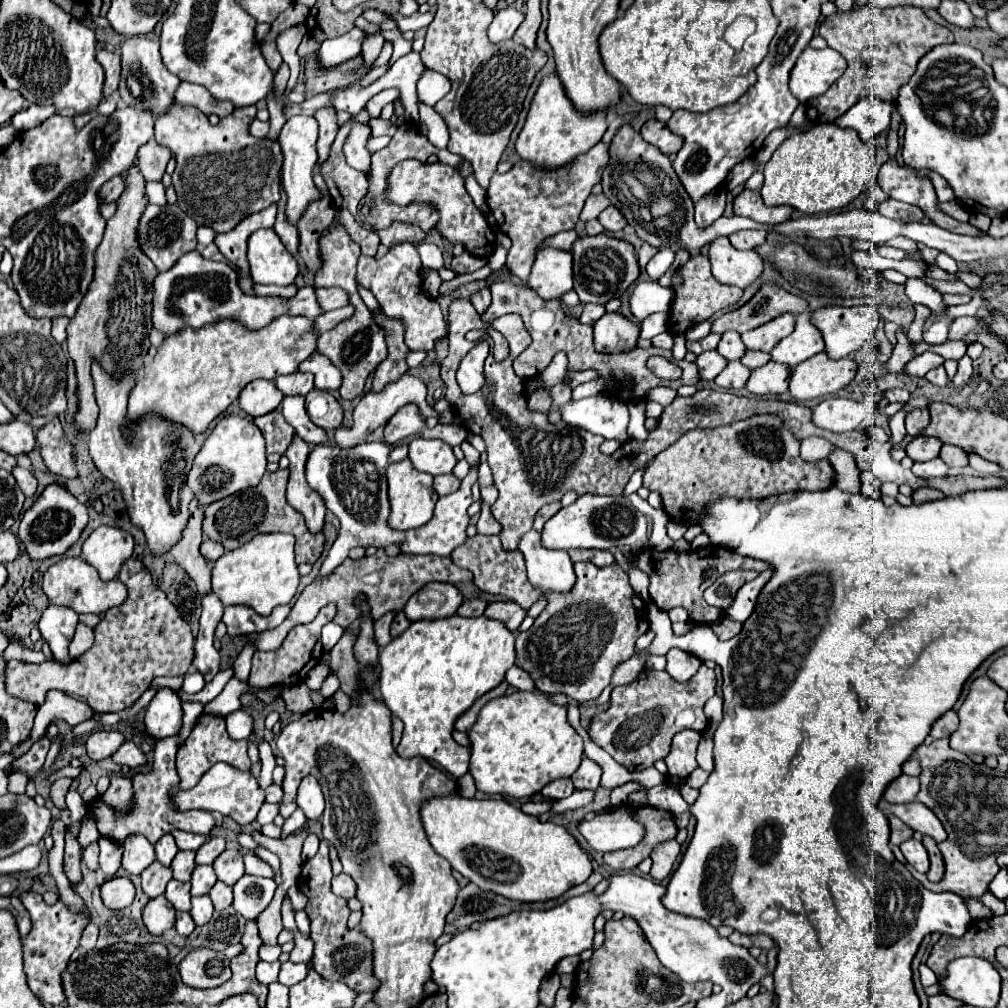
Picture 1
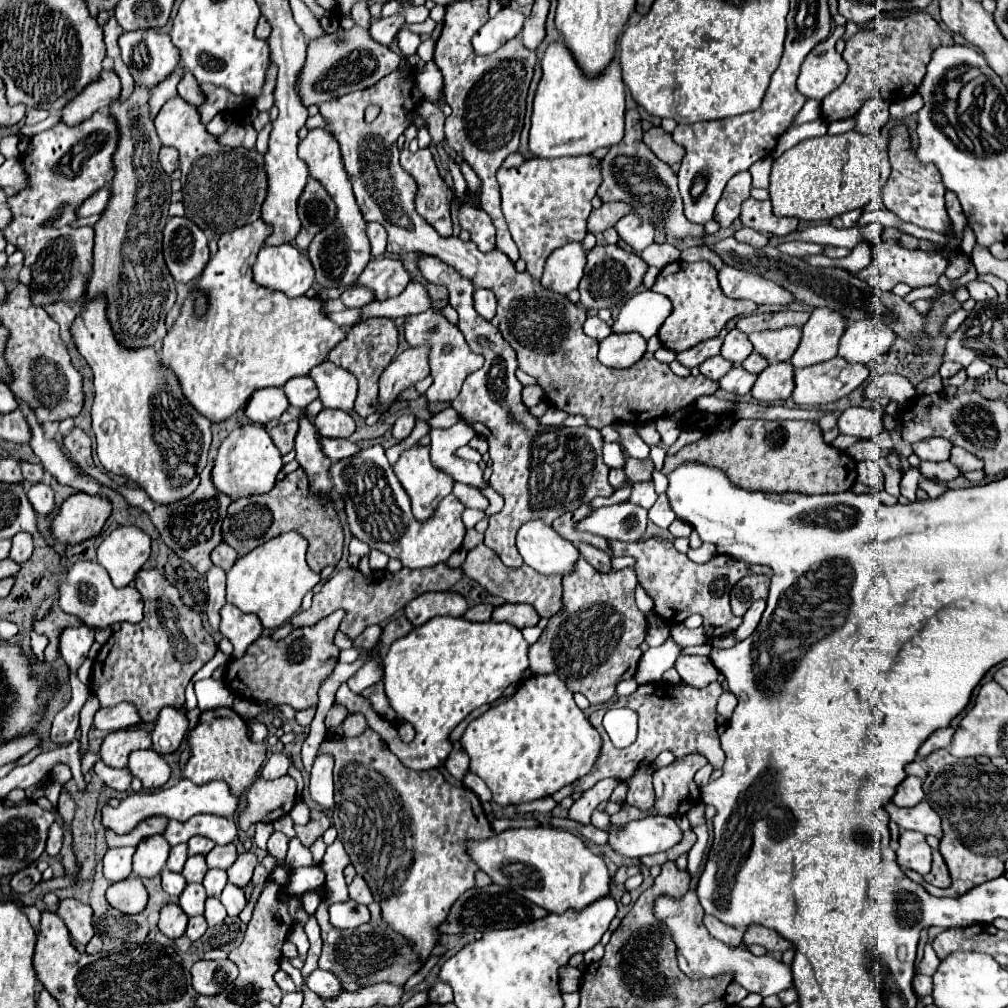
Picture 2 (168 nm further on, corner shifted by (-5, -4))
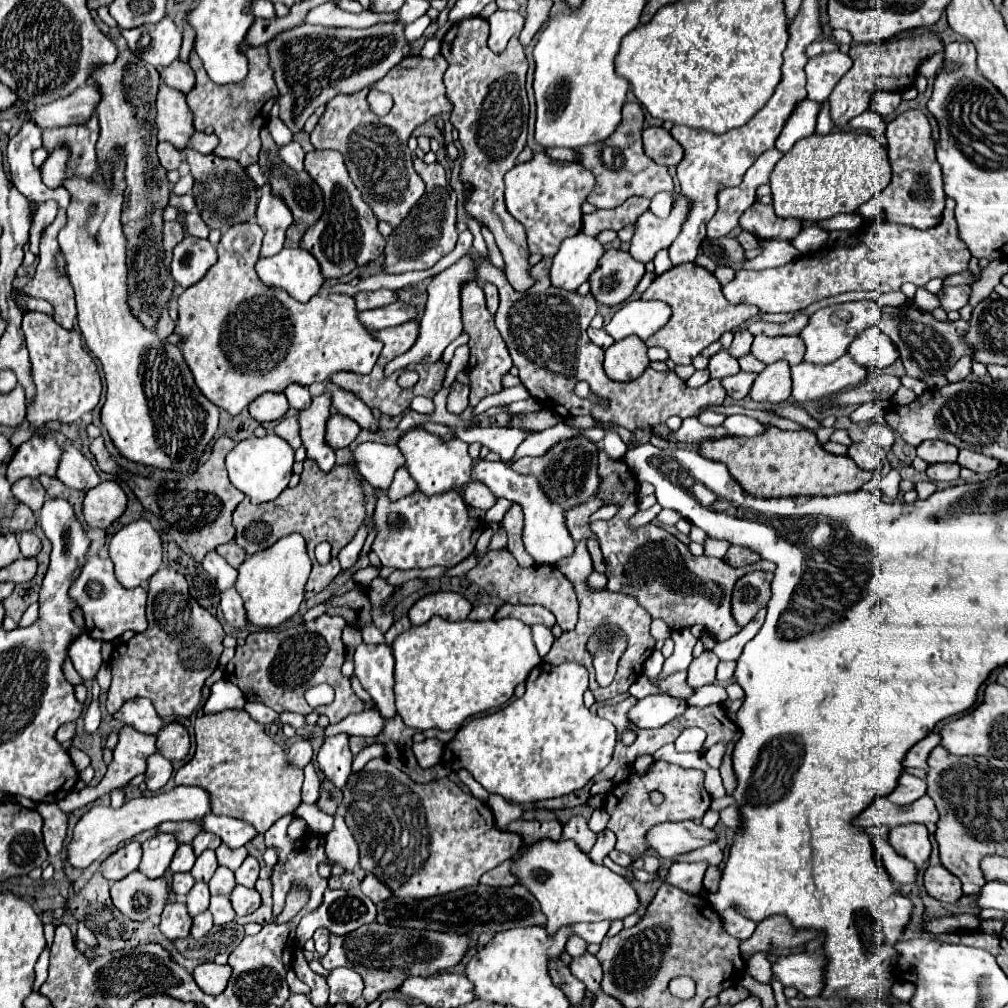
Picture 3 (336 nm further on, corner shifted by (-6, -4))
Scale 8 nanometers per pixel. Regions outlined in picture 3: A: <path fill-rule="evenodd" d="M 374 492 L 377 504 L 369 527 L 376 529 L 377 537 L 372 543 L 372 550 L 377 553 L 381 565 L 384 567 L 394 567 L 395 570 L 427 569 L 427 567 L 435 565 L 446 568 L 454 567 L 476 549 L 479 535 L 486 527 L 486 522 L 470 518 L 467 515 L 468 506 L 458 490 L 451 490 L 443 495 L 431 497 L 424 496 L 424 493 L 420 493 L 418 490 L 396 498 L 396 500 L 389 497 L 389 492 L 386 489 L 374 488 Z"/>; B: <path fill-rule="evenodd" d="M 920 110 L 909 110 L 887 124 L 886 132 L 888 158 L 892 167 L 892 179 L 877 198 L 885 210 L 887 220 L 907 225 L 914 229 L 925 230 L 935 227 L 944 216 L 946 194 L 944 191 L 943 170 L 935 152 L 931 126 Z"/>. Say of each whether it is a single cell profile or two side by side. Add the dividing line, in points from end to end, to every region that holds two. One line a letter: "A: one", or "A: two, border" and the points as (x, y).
A: one
B: one

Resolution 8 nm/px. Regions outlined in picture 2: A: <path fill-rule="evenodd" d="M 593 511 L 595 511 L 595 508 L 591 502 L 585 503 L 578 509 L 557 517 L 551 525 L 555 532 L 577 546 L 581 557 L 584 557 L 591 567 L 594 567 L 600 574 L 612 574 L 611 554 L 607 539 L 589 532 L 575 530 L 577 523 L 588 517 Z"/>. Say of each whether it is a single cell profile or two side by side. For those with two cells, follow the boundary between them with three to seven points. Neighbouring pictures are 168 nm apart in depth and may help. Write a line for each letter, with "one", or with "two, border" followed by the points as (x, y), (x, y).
A: two, border (577, 546), (582, 541), (585, 541), (609, 553)

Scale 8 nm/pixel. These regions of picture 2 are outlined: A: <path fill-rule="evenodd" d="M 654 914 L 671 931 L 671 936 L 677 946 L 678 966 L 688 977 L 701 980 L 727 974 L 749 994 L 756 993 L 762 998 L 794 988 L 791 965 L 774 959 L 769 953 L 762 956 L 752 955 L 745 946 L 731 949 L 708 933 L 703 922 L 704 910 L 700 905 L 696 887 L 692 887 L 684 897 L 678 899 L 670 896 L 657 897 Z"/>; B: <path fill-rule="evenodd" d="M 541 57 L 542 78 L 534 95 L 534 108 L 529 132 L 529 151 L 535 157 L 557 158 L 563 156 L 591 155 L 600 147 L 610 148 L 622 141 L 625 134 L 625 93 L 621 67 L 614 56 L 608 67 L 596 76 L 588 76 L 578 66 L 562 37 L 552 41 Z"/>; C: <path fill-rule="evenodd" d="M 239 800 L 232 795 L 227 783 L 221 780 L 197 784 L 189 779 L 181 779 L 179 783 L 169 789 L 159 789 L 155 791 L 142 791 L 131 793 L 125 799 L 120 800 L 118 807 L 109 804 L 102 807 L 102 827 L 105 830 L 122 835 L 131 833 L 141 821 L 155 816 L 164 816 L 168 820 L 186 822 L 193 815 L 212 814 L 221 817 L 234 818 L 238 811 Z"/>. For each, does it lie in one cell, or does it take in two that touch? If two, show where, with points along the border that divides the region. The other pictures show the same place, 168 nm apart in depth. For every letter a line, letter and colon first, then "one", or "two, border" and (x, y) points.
A: one
B: one
C: one

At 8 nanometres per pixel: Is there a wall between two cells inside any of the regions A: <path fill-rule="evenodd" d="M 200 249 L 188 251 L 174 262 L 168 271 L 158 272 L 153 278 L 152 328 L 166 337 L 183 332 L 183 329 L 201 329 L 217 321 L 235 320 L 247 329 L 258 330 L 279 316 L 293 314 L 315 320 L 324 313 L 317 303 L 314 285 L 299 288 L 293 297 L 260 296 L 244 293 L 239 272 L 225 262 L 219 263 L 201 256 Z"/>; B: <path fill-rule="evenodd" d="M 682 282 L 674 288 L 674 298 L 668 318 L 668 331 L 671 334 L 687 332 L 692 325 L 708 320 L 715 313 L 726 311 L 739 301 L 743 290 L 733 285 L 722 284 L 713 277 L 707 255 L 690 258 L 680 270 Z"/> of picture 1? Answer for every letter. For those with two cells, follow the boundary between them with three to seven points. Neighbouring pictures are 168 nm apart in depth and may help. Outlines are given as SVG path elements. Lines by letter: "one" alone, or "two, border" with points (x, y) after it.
A: one
B: one

